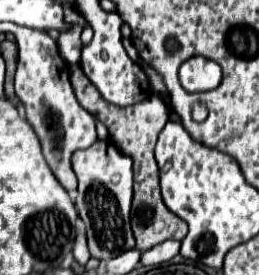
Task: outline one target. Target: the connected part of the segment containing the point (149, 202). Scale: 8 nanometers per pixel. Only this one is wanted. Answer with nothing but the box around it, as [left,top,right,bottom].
[70,65,188,251]

